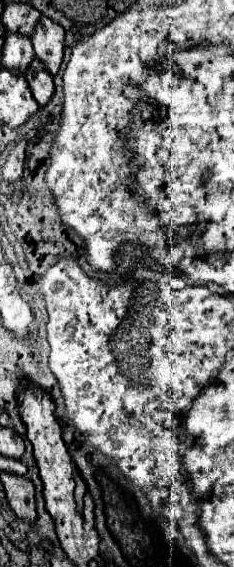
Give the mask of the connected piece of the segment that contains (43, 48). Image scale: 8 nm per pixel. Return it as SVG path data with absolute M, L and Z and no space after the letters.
M42 16L32 32L32 46L44 66L54 76L64 58L64 28L50 18Z

